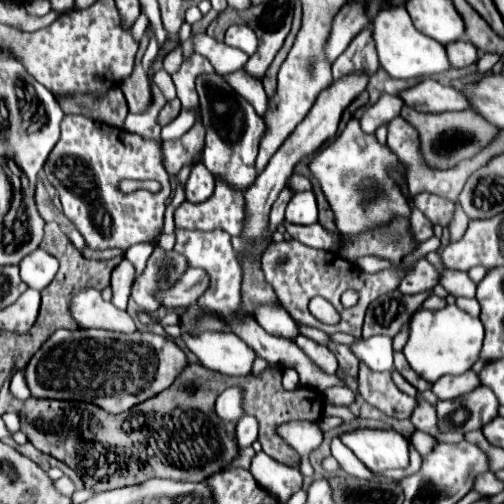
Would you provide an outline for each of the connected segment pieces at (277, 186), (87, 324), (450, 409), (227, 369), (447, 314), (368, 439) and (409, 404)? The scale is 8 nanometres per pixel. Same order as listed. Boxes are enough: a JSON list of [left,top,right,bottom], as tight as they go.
[[240,74,368,240],[72,288,136,334],[436,386,498,434],[182,332,258,376],[404,304,484,382],[340,428,408,472],[358,362,416,420]]

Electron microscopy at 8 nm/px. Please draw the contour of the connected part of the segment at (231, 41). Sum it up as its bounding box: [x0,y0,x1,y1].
[224,24,258,56]

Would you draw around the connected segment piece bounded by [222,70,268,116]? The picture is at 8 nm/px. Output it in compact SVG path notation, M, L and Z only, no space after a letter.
M238 70L238 72L230 72L230 74L222 74L224 82L228 82L228 86L240 94L244 100L248 100L256 114L262 116L266 112L266 106L268 106L268 98L266 98L266 92L262 88L262 82L260 78L244 72L244 70Z

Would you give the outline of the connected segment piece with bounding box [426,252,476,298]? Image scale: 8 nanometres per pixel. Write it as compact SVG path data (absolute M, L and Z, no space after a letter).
M437 252L428 253L426 259L440 273L438 284L444 286L444 290L446 290L450 296L454 296L454 298L458 298L458 296L472 298L472 296L476 294L476 284L468 278L466 272L448 272L448 270L443 266Z

